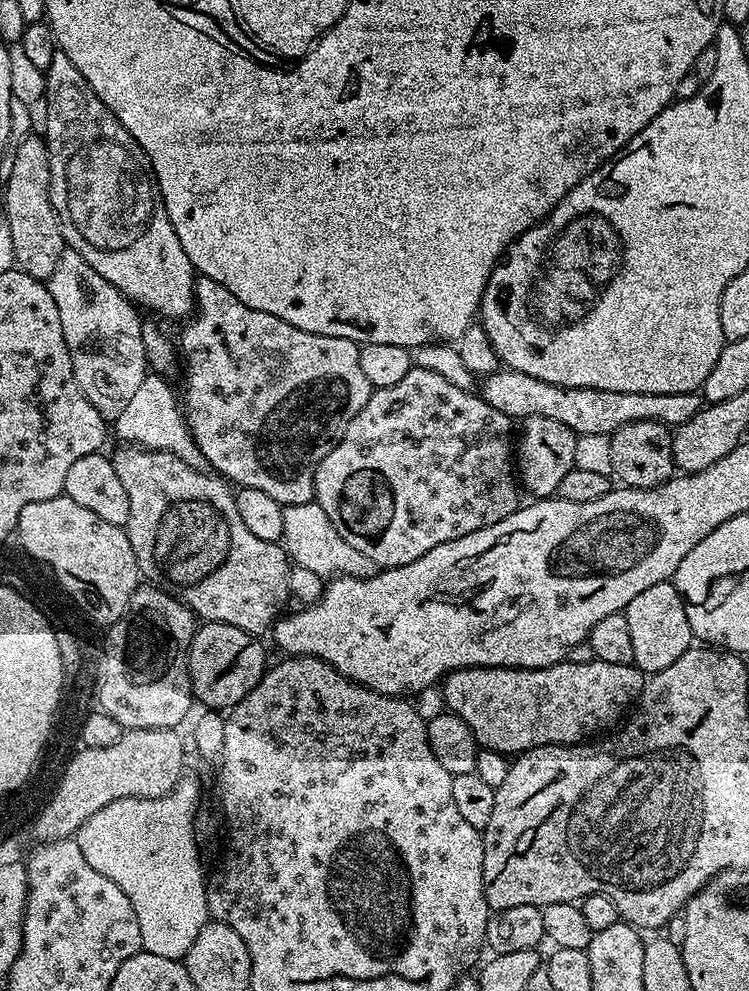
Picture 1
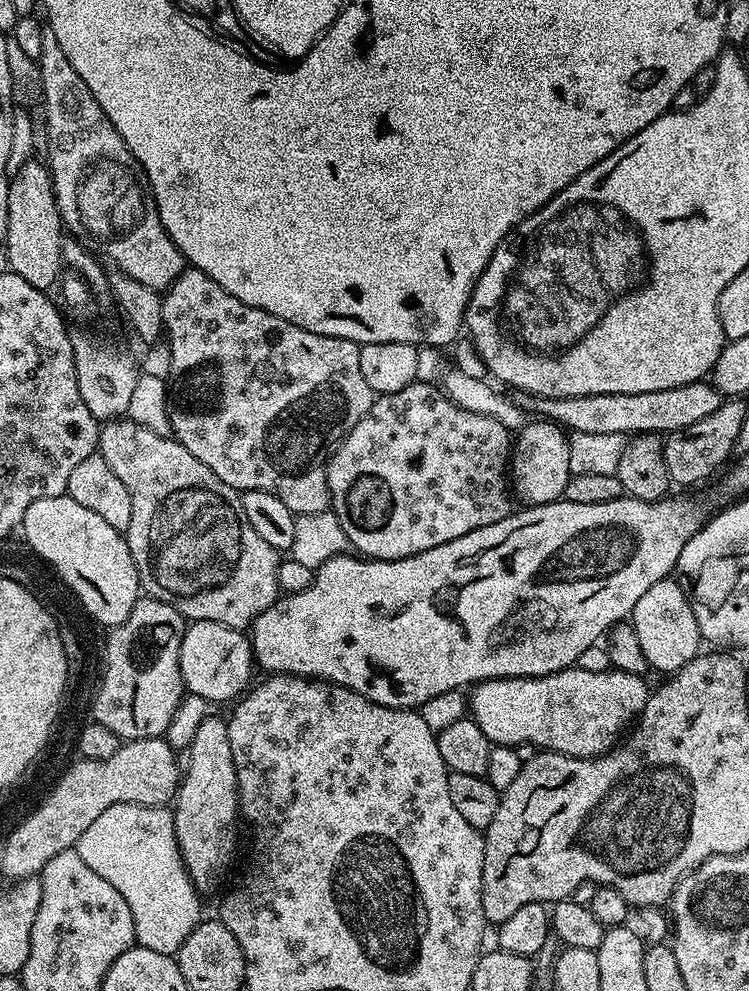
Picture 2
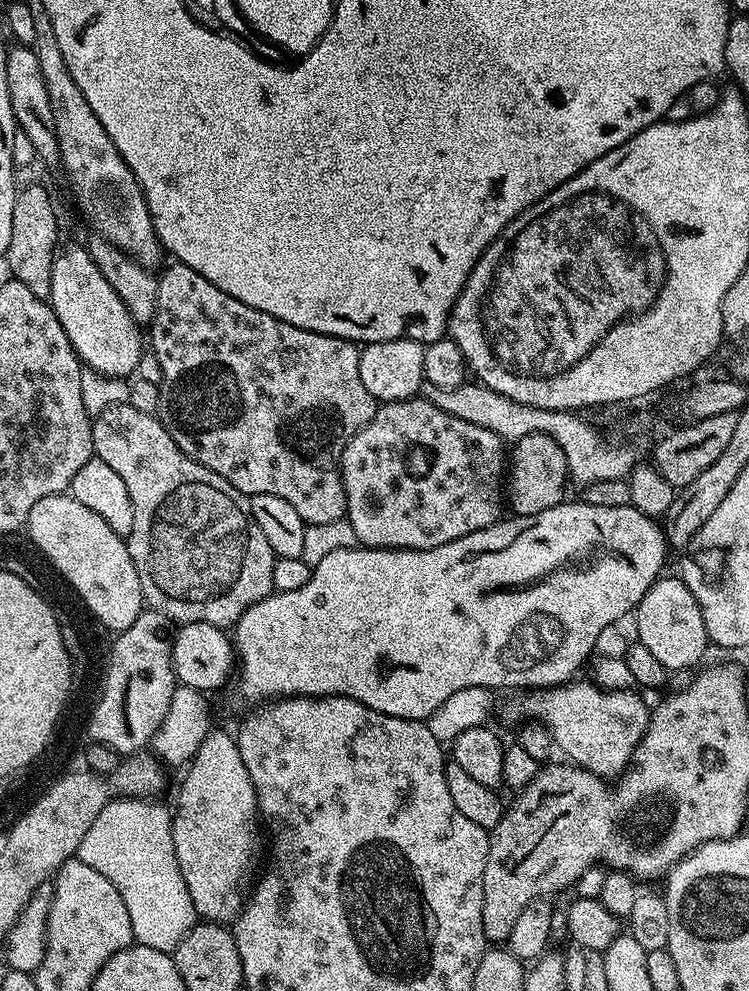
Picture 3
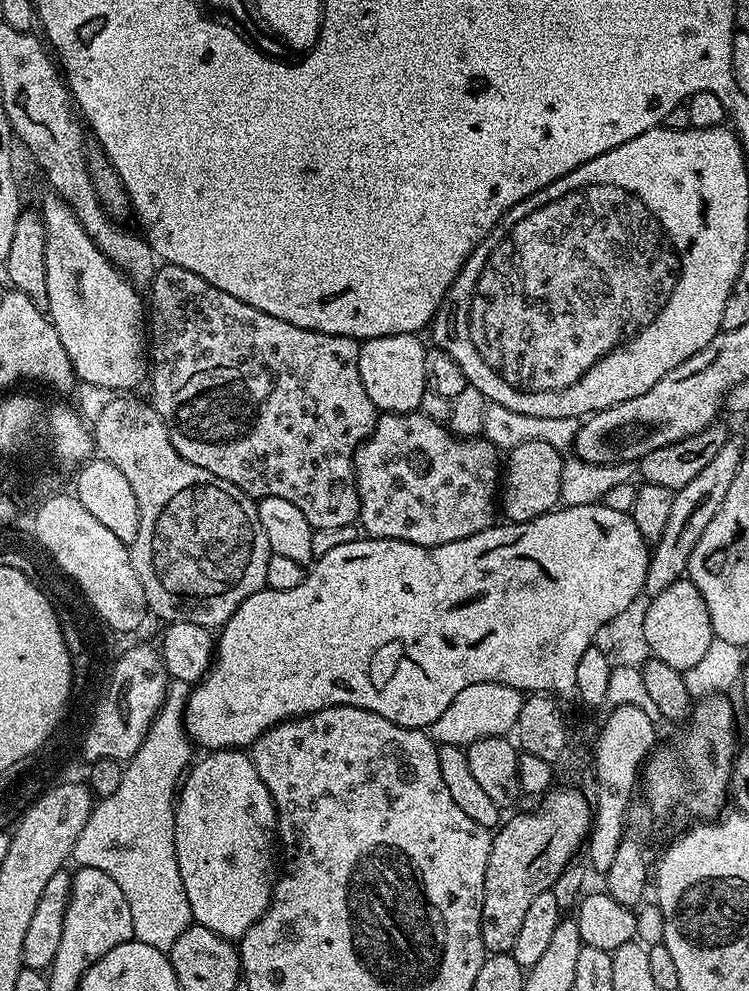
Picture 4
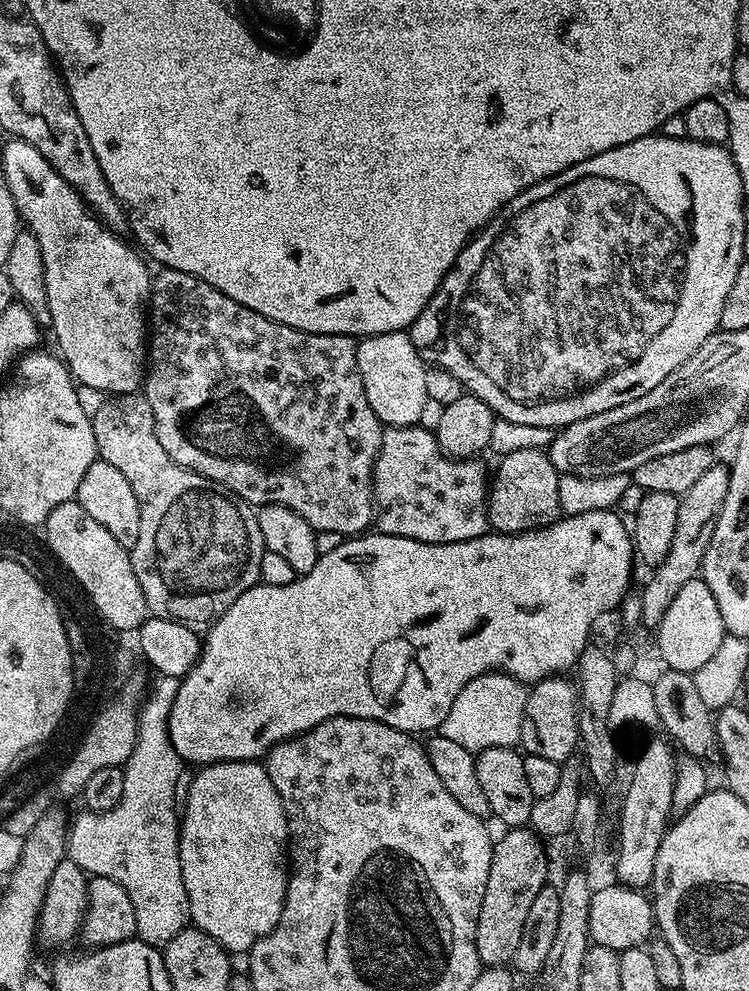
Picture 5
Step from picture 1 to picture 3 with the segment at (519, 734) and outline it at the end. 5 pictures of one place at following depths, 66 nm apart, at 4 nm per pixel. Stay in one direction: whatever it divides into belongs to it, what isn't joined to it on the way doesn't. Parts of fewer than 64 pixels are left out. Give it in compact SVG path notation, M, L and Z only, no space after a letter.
M576 678L569 683L560 684L557 688L541 688L529 691L527 694L521 695L524 697L521 698L520 704L513 706L512 712L516 716L520 716L525 712L529 721L543 724L552 736L553 745L559 751L561 748L568 755L565 757L571 763L578 765L580 768L585 768L586 771L594 773L595 776L619 778L632 760L638 742L646 734L650 704L647 704L639 696L639 694L641 695L639 691L632 688L608 690L600 687L591 679L588 679L589 681L580 679Z

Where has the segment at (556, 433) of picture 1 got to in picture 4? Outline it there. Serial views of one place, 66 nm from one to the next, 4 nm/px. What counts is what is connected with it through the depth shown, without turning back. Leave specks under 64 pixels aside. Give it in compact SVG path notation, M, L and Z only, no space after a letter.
M522 442L510 449L502 468L503 519L521 524L553 511L561 503L564 461L561 449L550 446L550 442Z

